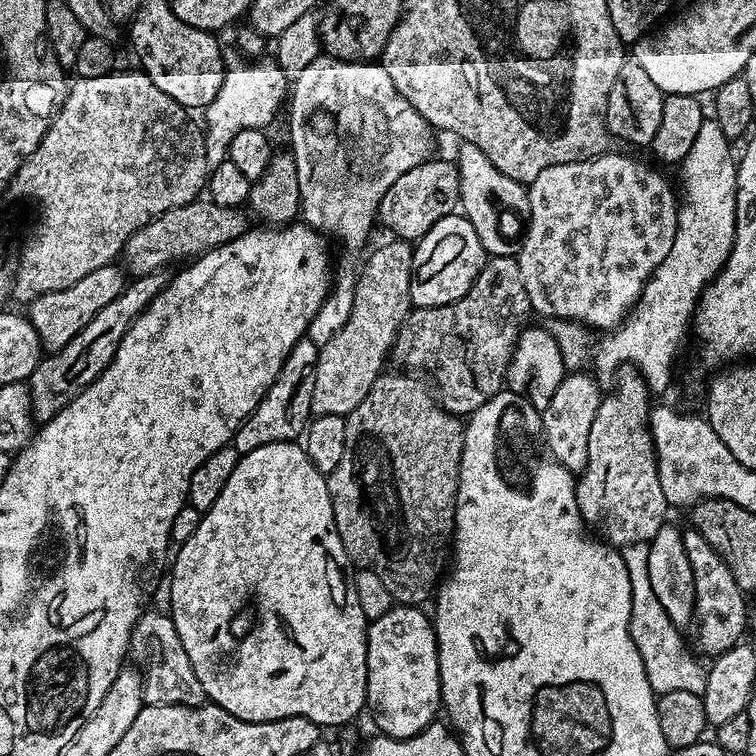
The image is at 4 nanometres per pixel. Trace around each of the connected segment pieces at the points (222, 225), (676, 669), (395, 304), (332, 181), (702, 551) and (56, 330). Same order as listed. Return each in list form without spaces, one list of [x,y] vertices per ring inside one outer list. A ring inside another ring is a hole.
[[[207,198],[194,199],[186,206],[166,210],[166,214],[154,218],[134,233],[122,253],[123,267],[129,277],[135,278],[167,269],[167,264],[191,261],[249,231],[248,220],[249,213],[243,207],[223,208]]]
[[[625,544],[622,555],[626,562],[626,574],[630,574],[630,638],[642,654],[642,666],[646,666],[646,678],[657,697],[670,694],[673,690],[686,690],[689,694],[703,696],[708,673],[705,665],[700,665],[684,649],[681,629],[670,622],[670,614],[662,610],[662,602],[654,594],[650,582],[650,550],[648,544]]]
[[[399,238],[389,241],[389,244],[374,249],[364,268],[362,264],[359,269],[354,290],[354,310],[350,310],[346,326],[342,326],[342,330],[338,330],[330,342],[319,345],[314,394],[317,398],[340,396],[335,408],[340,414],[354,411],[358,402],[370,394],[374,382],[385,371],[384,363],[389,363],[392,344],[400,327],[414,308],[410,294],[413,245]]]
[[[327,54],[317,56],[314,62],[310,62],[310,66],[306,66],[306,70],[302,70],[302,74],[298,74],[291,81],[286,114],[287,112],[288,136],[292,139],[290,151],[298,170],[300,216],[303,223],[309,224],[314,231],[325,238],[331,238],[333,241],[336,239],[346,251],[358,251],[367,242],[368,235],[372,232],[372,223],[374,225],[377,223],[380,200],[386,194],[386,190],[390,190],[390,186],[394,186],[394,182],[398,182],[398,178],[402,178],[402,174],[406,174],[406,170],[414,170],[414,166],[422,166],[426,161],[433,159],[432,135],[434,135],[434,129],[432,125],[426,122],[426,118],[422,118],[422,114],[418,114],[418,110],[414,110],[414,106],[410,106],[410,102],[406,102],[406,98],[402,98],[402,94],[398,94],[398,89],[394,86],[394,81],[390,79],[390,74],[386,74],[383,63],[335,60],[333,56]]]
[[[691,526],[683,529],[686,558],[690,558],[690,570],[694,574],[694,594],[696,595],[696,614],[694,629],[700,644],[715,658],[733,644],[741,643],[744,623],[748,620],[748,608],[744,605],[745,593],[740,591],[738,582],[728,573],[727,566],[718,558],[716,551]]]
[[[115,263],[102,266],[86,274],[86,278],[78,278],[74,286],[42,294],[27,305],[27,318],[34,326],[40,339],[40,347],[45,353],[51,354],[62,350],[62,346],[66,346],[66,342],[70,342],[70,338],[74,338],[74,334],[78,334],[78,330],[82,330],[82,326],[86,326],[86,322],[90,322],[90,318],[94,318],[98,310],[102,310],[102,306],[114,302],[114,298],[122,294],[122,290],[126,287],[126,276],[119,267],[118,269],[116,267]]]

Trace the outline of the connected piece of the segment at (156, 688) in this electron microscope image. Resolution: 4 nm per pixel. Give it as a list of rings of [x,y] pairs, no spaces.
[[[145,611],[134,626],[130,648],[133,653],[144,652],[142,675],[145,704],[198,708],[205,703],[202,682],[198,682],[194,666],[190,666],[190,658],[186,658],[186,650],[182,650],[182,638],[178,638],[178,630],[171,615],[164,613],[163,616],[160,612]]]

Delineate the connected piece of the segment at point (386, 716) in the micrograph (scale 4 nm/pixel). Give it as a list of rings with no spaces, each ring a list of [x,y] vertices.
[[[393,606],[382,618],[368,625],[368,645],[366,646],[366,666],[368,667],[368,702],[372,716],[381,733],[396,740],[417,736],[425,726],[437,719],[436,711],[442,708],[440,698],[440,667],[438,666],[438,646],[433,621],[420,606]]]

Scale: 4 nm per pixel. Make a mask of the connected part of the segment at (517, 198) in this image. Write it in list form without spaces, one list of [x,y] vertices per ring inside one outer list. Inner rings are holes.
[[[462,142],[458,152],[460,158],[456,160],[459,170],[460,180],[460,208],[463,215],[472,226],[475,233],[478,234],[479,241],[485,253],[493,256],[516,256],[519,253],[519,243],[506,244],[500,236],[498,236],[498,222],[500,216],[500,208],[510,210],[519,215],[522,220],[526,220],[530,214],[530,200],[527,187],[510,178],[508,175],[498,171],[492,162],[486,158],[486,154],[479,150],[478,146],[473,143]],[[482,188],[491,188],[492,193],[486,192]]]

